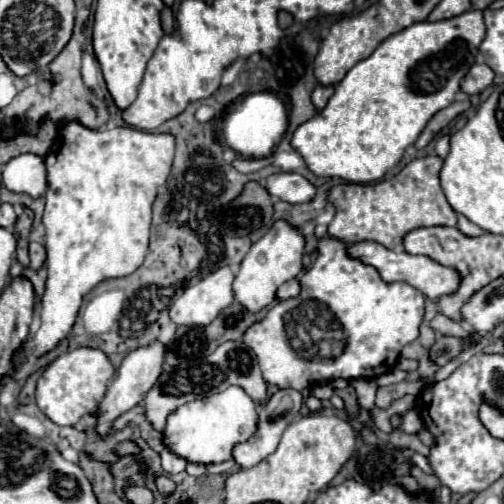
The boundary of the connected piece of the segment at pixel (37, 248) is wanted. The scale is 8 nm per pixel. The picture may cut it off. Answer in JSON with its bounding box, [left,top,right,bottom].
[29,242,45,270]

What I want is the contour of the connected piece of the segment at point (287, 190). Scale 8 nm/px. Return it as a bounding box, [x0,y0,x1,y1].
[267,172,315,204]

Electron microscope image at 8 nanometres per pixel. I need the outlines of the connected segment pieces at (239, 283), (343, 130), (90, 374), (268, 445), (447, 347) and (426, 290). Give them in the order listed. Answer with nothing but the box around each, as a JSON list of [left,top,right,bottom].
[[233,220,305,314],[291,10,485,184],[37,348,115,426],[233,390,303,468],[429,332,483,366],[347,242,461,300]]

